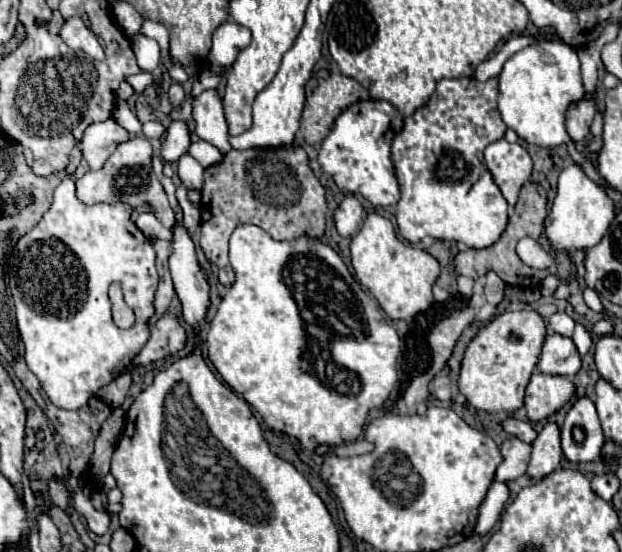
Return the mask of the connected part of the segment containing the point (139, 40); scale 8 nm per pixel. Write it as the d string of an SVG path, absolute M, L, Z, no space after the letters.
M136 35L130 39L132 41L132 49L136 53L138 65L142 71L154 71L162 61L160 61L160 47L158 43L154 43L154 39L144 37L144 35Z

